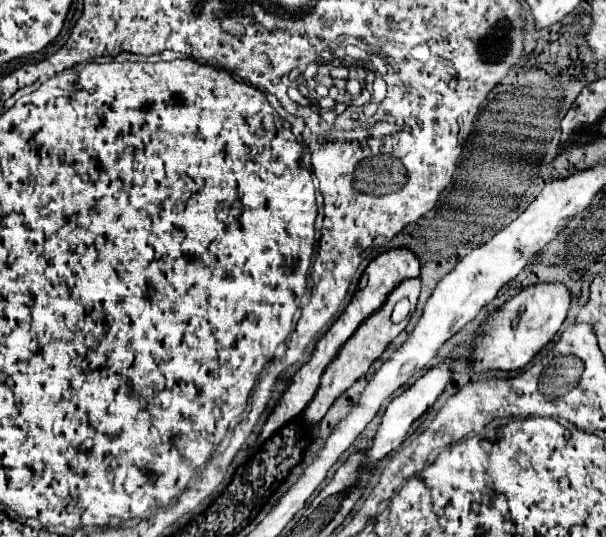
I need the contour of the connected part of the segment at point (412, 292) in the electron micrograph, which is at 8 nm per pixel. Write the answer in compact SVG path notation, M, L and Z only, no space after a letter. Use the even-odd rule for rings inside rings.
M420 277L402 281L402 283L388 295L386 303L384 303L376 313L372 313L372 317L368 317L368 319L356 329L356 333L344 343L344 347L340 349L340 353L336 355L336 359L334 359L334 361L328 365L328 369L324 371L324 377L322 377L322 383L320 383L320 389L318 389L316 397L310 401L310 405L308 405L306 411L304 411L304 421L306 421L308 425L318 423L318 421L326 415L326 411L330 409L330 405L334 403L334 399L336 399L342 391L346 391L356 379L360 379L362 375L366 375L366 371L370 369L370 365L372 365L372 363L384 353L384 349L406 329L410 317L406 317L402 323L392 323L392 321L390 321L390 315L392 315L392 309L394 309L394 305L396 305L396 301L400 301L400 299L404 299L404 297L410 299L410 305L412 305L412 307L410 307L410 313L414 313L418 295L420 295Z

